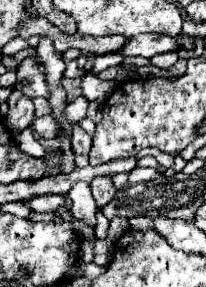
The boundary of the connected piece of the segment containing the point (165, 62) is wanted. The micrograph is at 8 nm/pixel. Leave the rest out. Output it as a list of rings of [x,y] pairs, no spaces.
[[[164,52],[164,54],[158,54],[156,58],[152,58],[150,62],[158,68],[170,68],[176,64],[176,60],[178,60],[178,52]]]

